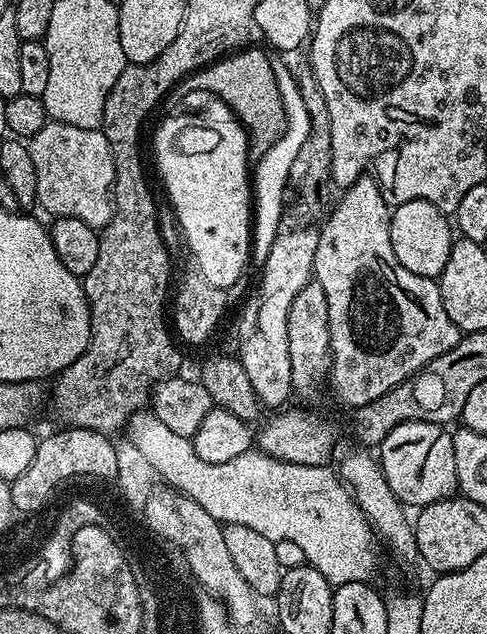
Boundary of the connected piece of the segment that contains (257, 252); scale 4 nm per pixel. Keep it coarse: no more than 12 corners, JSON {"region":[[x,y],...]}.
{"region":[[269,52],[285,132],[254,163],[251,262],[282,231],[289,171],[310,132],[298,79]]}

